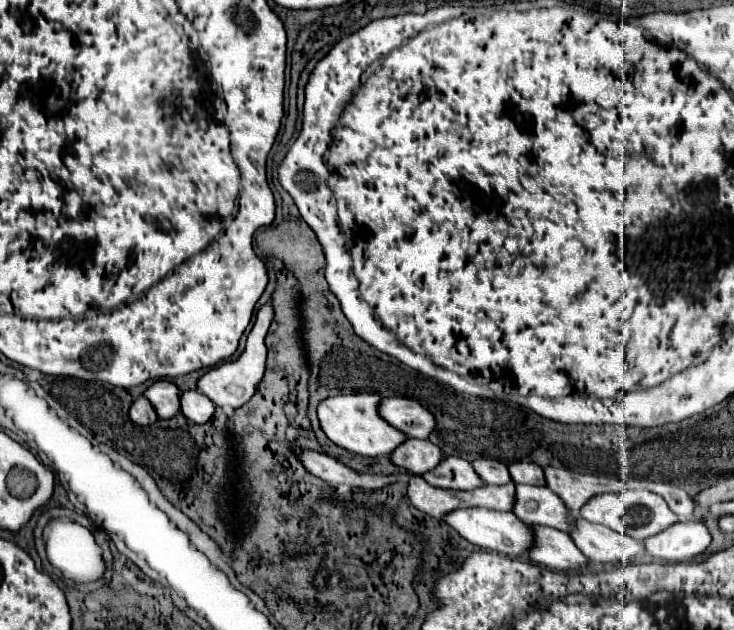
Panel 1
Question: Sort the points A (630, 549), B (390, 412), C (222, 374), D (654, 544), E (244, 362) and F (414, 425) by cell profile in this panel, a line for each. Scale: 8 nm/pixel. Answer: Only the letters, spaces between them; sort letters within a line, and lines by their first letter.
A
B F
C E
D

